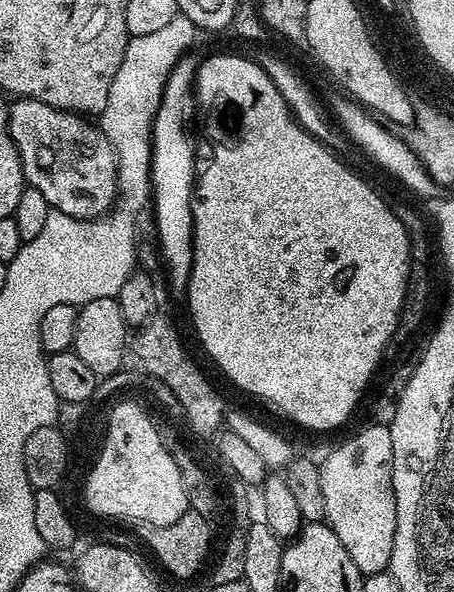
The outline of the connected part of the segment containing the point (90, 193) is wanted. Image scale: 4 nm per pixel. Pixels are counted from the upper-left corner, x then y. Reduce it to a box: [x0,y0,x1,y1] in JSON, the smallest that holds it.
[17,100,121,220]

